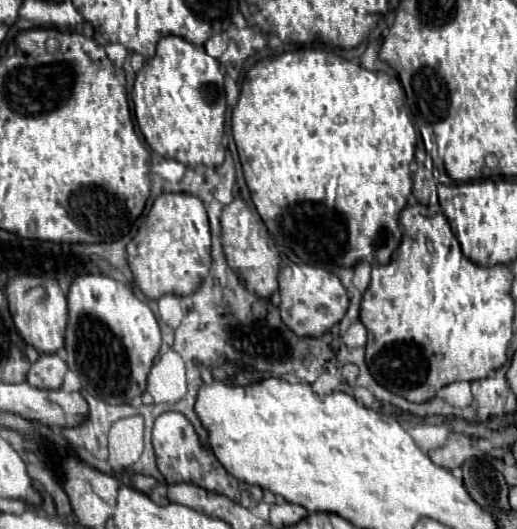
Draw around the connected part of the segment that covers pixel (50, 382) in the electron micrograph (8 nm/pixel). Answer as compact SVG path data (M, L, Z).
M41 354L39 360L31 364L27 382L35 388L57 390L61 388L65 372L67 372L67 364L59 354Z

